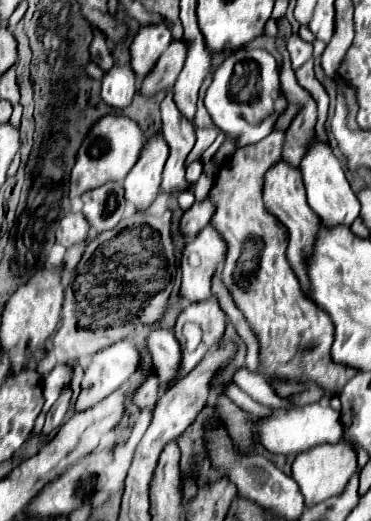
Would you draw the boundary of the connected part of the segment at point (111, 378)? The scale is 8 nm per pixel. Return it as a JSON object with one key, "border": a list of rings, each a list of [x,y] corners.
{"border":[[[130,338],[96,352],[84,370],[74,410],[82,412],[104,400],[108,394],[118,390],[128,380],[136,366],[138,352]]]}

